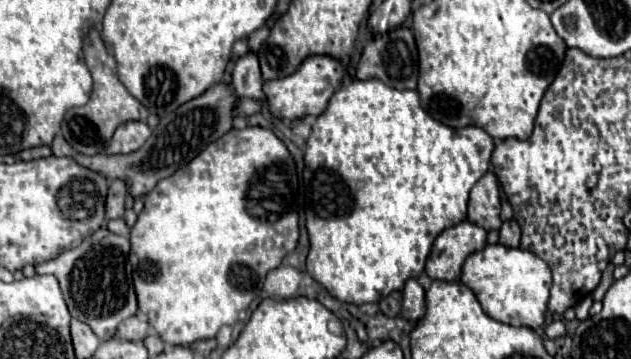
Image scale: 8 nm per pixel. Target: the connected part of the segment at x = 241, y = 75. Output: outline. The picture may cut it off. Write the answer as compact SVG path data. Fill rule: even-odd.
M248 52L246 56L238 58L232 72L232 86L240 98L264 98L264 78L260 74L256 52Z

